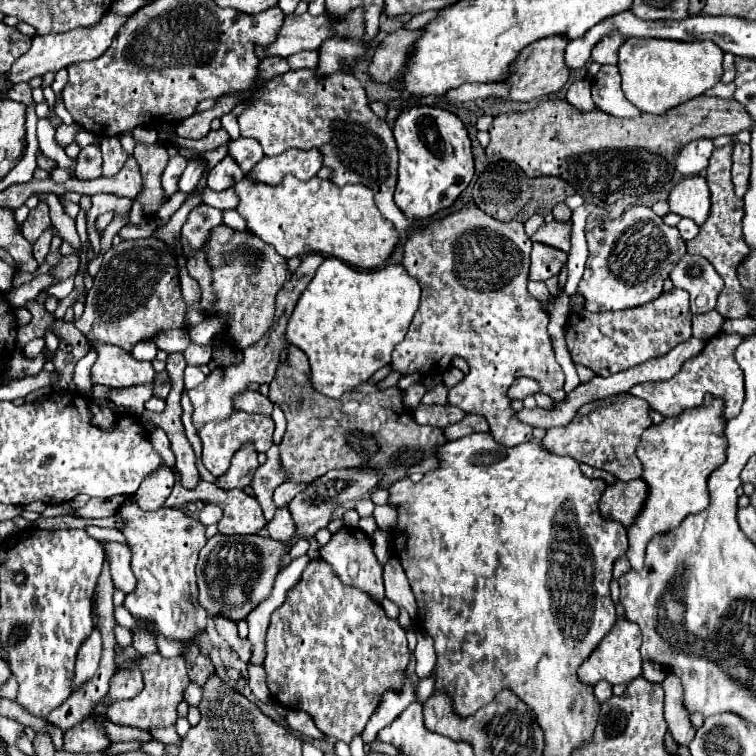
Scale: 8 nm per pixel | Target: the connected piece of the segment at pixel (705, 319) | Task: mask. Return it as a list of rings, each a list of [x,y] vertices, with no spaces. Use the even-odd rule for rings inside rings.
[[[710,311],[706,315],[696,315],[692,319],[692,335],[700,339],[714,337],[722,329],[722,323],[724,323],[724,317],[720,317],[716,311]]]

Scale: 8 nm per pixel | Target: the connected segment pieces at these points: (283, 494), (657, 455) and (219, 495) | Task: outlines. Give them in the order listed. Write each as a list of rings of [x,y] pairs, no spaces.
[[[284,481],[278,491],[272,495],[272,501],[278,505],[278,507],[286,507],[300,491],[304,491],[308,487],[308,483],[294,483],[294,481]]]
[[[706,397],[700,409],[688,409],[676,419],[664,419],[660,425],[648,427],[636,447],[636,457],[642,461],[642,479],[648,485],[646,501],[628,531],[628,561],[634,571],[644,565],[644,551],[654,535],[664,535],[678,527],[690,513],[700,513],[708,507],[706,481],[710,473],[726,461],[724,445],[724,403]]]
[[[180,475],[170,497],[164,501],[164,507],[180,507],[186,501],[202,501],[202,497],[212,503],[218,503],[224,509],[224,517],[218,523],[218,531],[222,535],[252,535],[266,525],[258,501],[244,491],[222,491],[214,483],[202,481],[196,489],[184,489],[180,485]]]

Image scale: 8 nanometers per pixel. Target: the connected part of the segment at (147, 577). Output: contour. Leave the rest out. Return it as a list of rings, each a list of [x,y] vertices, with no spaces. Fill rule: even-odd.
[[[136,503],[118,509],[118,515],[126,519],[122,533],[128,539],[132,551],[132,571],[138,579],[134,593],[126,595],[124,607],[138,621],[152,621],[166,639],[190,641],[206,627],[206,613],[196,601],[196,561],[198,551],[206,545],[204,525],[178,509],[140,511]]]

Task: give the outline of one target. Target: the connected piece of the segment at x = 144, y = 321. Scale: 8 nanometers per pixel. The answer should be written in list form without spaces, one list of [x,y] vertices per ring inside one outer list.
[[[134,239],[134,241],[122,241],[118,247],[112,245],[104,257],[100,271],[94,275],[94,285],[86,293],[84,301],[84,313],[74,321],[74,325],[90,339],[90,341],[104,341],[122,347],[126,353],[132,353],[132,347],[138,341],[154,339],[156,335],[170,331],[170,329],[186,329],[186,313],[188,307],[184,303],[182,291],[180,291],[180,279],[178,279],[178,267],[172,249],[156,239]]]

